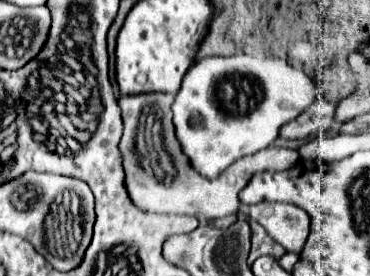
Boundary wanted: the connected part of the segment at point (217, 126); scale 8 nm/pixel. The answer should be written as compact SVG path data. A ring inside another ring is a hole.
M207 57L185 73L181 89L175 95L171 105L175 135L191 167L205 179L215 179L237 159L273 143L279 127L319 97L321 91L311 77L291 65L273 65L271 57ZM217 87L221 87L223 95L217 93Z

